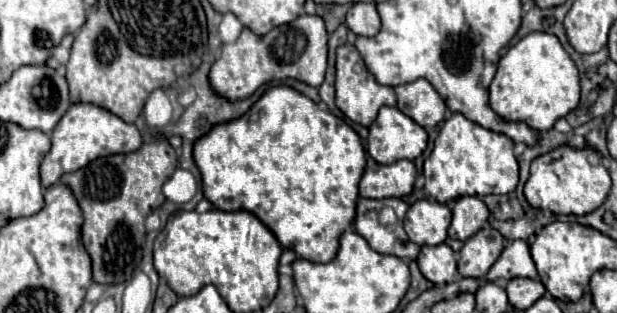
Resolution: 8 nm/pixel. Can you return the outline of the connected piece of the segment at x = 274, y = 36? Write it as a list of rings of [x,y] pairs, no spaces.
[[[299,16],[295,22],[273,28],[269,34],[259,36],[255,32],[251,32],[249,28],[243,28],[241,36],[231,42],[231,44],[223,44],[219,58],[213,62],[211,70],[209,70],[209,86],[213,88],[213,92],[229,102],[239,102],[249,98],[259,86],[273,82],[273,80],[285,80],[285,78],[295,78],[299,82],[305,82],[309,86],[319,86],[325,78],[325,66],[327,66],[327,30],[325,24],[319,16]]]

